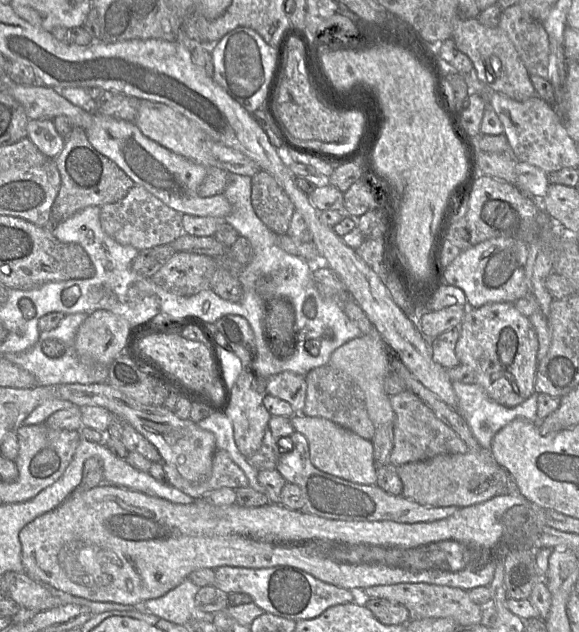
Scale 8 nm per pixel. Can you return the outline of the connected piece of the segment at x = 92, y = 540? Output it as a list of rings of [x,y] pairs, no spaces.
[[[97,486],[95,488],[92,488],[90,490],[84,491],[82,493],[71,494],[61,505],[59,505],[58,507],[56,507],[52,511],[49,511],[49,512],[37,517],[36,519],[34,519],[32,522],[30,522],[29,524],[27,524],[25,527],[23,527],[21,529],[21,531],[19,533],[19,541],[20,541],[20,544],[21,544],[22,564],[23,564],[23,567],[24,567],[25,574],[29,578],[31,578],[31,579],[33,579],[35,581],[38,581],[38,582],[40,582],[42,584],[50,585],[50,586],[52,586],[52,587],[54,587],[54,588],[56,588],[58,590],[61,590],[61,591],[63,591],[65,593],[68,593],[70,595],[82,597],[82,598],[85,598],[85,599],[88,599],[88,600],[91,600],[91,601],[95,601],[95,602],[112,602],[112,603],[118,603],[118,604],[124,604],[124,605],[135,605],[135,604],[140,603],[142,601],[146,601],[146,600],[150,600],[150,599],[157,599],[159,597],[164,596],[169,591],[171,591],[172,589],[174,589],[175,587],[180,585],[184,580],[186,580],[188,578],[188,576],[192,572],[194,572],[196,570],[200,570],[200,569],[217,569],[217,568],[224,567],[224,566],[250,568],[250,569],[261,569],[261,568],[274,567],[274,566],[291,566],[291,567],[303,570],[306,573],[309,573],[310,575],[314,576],[318,580],[321,580],[321,581],[326,582],[328,584],[332,584],[332,585],[340,587],[340,588],[348,589],[348,590],[351,590],[351,591],[356,591],[357,593],[358,593],[358,591],[363,590],[363,589],[368,588],[368,587],[371,587],[371,586],[391,585],[391,584],[398,584],[398,583],[428,583],[428,584],[455,587],[455,588],[460,588],[460,589],[468,591],[468,590],[471,590],[471,589],[476,588],[476,587],[481,587],[481,586],[487,586],[488,587],[491,584],[491,582],[493,580],[495,568],[496,568],[496,565],[497,565],[497,561],[498,561],[498,558],[499,558],[499,554],[500,554],[500,552],[501,552],[503,547],[506,547],[506,548],[509,548],[509,549],[514,549],[514,550],[519,550],[519,551],[532,551],[533,552],[533,556],[534,556],[534,553],[536,552],[536,550],[534,549],[534,542],[538,537],[538,532],[540,531],[540,529],[542,527],[546,526],[545,525],[545,510],[546,510],[545,508],[542,508],[542,507],[538,506],[537,504],[531,502],[530,500],[528,500],[527,498],[523,497],[521,494],[518,493],[518,494],[503,494],[503,495],[499,495],[499,496],[496,496],[494,498],[491,498],[488,501],[485,501],[485,502],[482,502],[482,503],[479,503],[479,504],[475,504],[475,505],[472,505],[472,506],[459,508],[451,516],[446,517],[446,518],[441,519],[441,520],[436,520],[436,521],[433,521],[433,522],[398,523],[398,522],[394,522],[394,521],[372,521],[372,522],[369,522],[369,521],[344,521],[344,520],[327,519],[327,518],[323,518],[323,517],[320,517],[320,516],[317,516],[317,515],[313,515],[313,514],[310,514],[310,513],[307,513],[307,512],[304,512],[304,511],[293,511],[293,510],[290,510],[290,509],[282,506],[281,504],[268,503],[267,505],[264,505],[264,506],[261,506],[261,507],[255,507],[255,508],[241,507],[241,506],[237,505],[236,503],[234,503],[232,505],[228,505],[228,506],[219,506],[219,505],[213,504],[212,502],[207,500],[205,497],[203,497],[201,499],[196,499],[190,504],[175,504],[175,503],[172,503],[172,502],[170,502],[170,501],[168,501],[166,499],[162,499],[162,498],[157,497],[157,496],[148,495],[148,494],[145,494],[143,492],[134,491],[134,490],[127,489],[127,488],[124,488],[124,487],[119,487],[119,486]]]

